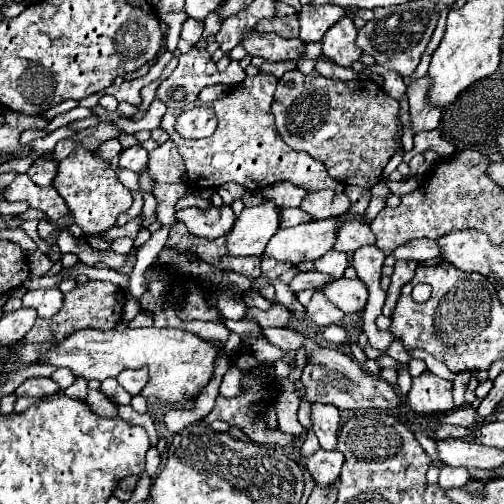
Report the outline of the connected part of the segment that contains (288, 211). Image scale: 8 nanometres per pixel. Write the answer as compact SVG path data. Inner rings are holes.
M282 208L280 210L280 228L290 228L296 226L300 222L310 222L312 218L308 218L308 214L304 214L298 208Z

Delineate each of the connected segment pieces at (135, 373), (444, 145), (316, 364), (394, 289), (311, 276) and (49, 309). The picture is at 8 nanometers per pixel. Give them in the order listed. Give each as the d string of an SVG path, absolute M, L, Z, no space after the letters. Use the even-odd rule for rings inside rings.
M122 370L118 376L116 376L118 384L132 396L140 394L142 388L146 386L148 382L148 374L146 370Z
M432 130L432 132L420 132L414 136L414 147L411 151L403 154L403 159L411 160L422 150L431 149L440 154L442 157L450 157L456 151L456 147L450 144L448 140L444 140L440 136L440 130ZM418 146L418 148L416 148Z
M266 328L264 336L270 344L282 348L284 352L296 352L298 348L306 350L306 368L302 372L302 384L306 388L306 400L300 402L298 408L298 422L308 430L308 416L310 416L310 402L324 402L334 404L340 410L360 410L360 408L396 408L400 398L396 390L384 382L382 378L366 372L360 368L360 362L354 360L350 354L344 354L336 348L318 346L308 336L290 330L290 328Z
M398 260L396 266L394 266L394 272L392 272L392 284L388 288L388 298L386 298L386 304L382 308L382 314L384 316L390 316L394 306L396 306L396 300L398 300L398 292L400 288L410 282L412 274L416 270L416 262L408 262L408 260Z
M310 270L310 272L300 272L298 276L294 276L294 280L288 284L288 288L298 294L300 290L306 290L306 288L316 288L316 286L324 286L324 282L330 282L334 278L328 278L326 274L320 274L316 270Z
M58 288L50 290L30 290L24 294L24 308L32 308L38 312L38 318L52 318L62 306L62 292Z

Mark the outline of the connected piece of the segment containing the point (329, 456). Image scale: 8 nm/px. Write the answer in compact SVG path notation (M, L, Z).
M318 450L314 452L310 458L302 460L312 478L320 484L320 486L326 486L326 484L332 484L338 474L340 474L340 468L344 464L344 454L340 454L338 450L332 450L332 452L326 452L326 450Z

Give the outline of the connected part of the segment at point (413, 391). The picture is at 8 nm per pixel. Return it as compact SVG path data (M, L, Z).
M424 372L412 380L412 388L408 392L408 404L420 416L450 412L454 408L452 382L442 380L430 372Z

